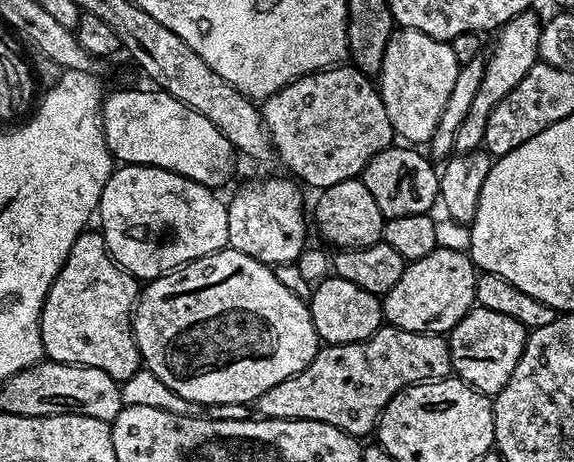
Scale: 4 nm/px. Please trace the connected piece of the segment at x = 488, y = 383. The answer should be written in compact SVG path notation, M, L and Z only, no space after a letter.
M474 305L447 335L453 362L452 374L470 383L476 391L496 397L507 385L507 381L511 381L515 365L519 365L526 334L527 328L515 321L515 317L507 317L504 313L495 313L495 309Z

